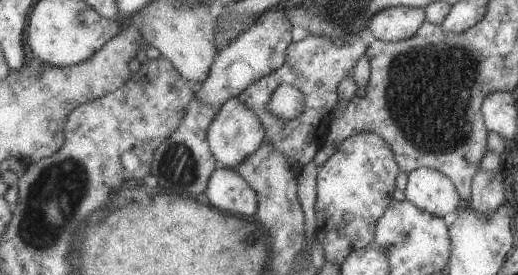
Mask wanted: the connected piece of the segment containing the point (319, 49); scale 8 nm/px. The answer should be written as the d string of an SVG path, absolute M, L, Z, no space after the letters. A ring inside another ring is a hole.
M364 31L362 35L352 35L350 43L344 39L338 42L336 39L315 34L306 36L302 41L290 45L287 61L277 72L256 81L238 97L265 125L267 141L270 141L278 152L294 159L300 169L309 165L316 153L329 142L329 130L339 108L340 83L354 73L362 57L367 55L369 46L364 39L366 33L368 31ZM286 84L298 87L306 97L304 114L294 120L282 120L280 116L269 111L269 102L274 91Z

